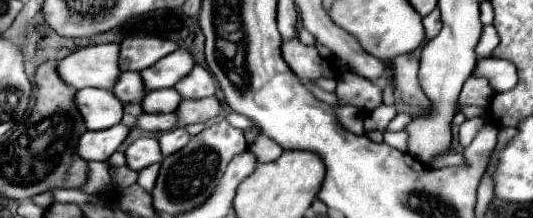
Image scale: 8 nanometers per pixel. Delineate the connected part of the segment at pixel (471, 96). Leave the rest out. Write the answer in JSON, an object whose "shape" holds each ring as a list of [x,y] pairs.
{"shape":[[[469,77],[469,81],[465,81],[463,91],[457,99],[457,109],[455,113],[459,113],[465,105],[479,105],[479,107],[487,107],[491,101],[493,89],[489,89],[489,83],[485,79],[477,79],[477,77]]]}

